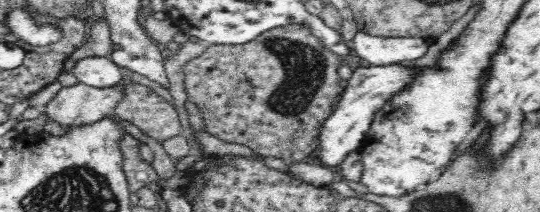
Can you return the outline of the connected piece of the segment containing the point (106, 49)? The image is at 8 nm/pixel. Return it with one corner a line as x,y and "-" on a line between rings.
106,17
95,18
88,23
86,40
81,48
69,55
64,63
64,70
72,68
83,58
87,57
105,57
113,52
114,44
111,40
109,23

